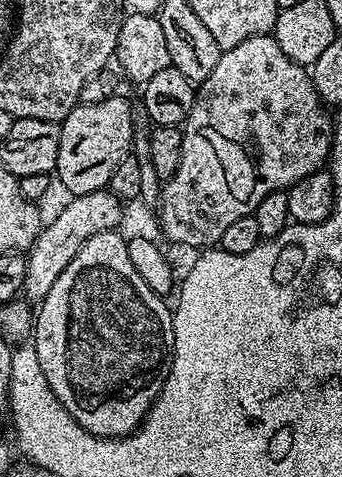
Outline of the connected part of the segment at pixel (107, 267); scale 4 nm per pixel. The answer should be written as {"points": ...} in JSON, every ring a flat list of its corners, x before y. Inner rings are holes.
{"points":[[114,229,97,232,97,236,89,236,89,240,81,244,81,252,77,252,77,256,73,256,73,260,65,264,65,272,61,272,61,276,53,280,53,288,49,288,49,296,45,296,42,302,38,303,37,313,33,318,33,345,41,372,45,372,45,380,49,380,49,388,53,388,57,400,61,400,61,404,71,413,73,420,77,420,81,428,93,432,98,438,126,438,143,423,143,417,151,411,165,384,171,367,171,353,175,347,175,329,171,323,172,311,163,303,166,301,155,294,153,288,148,288,145,280,141,280,140,274,134,270,133,263,129,261,127,238,119,233,118,229]]}

